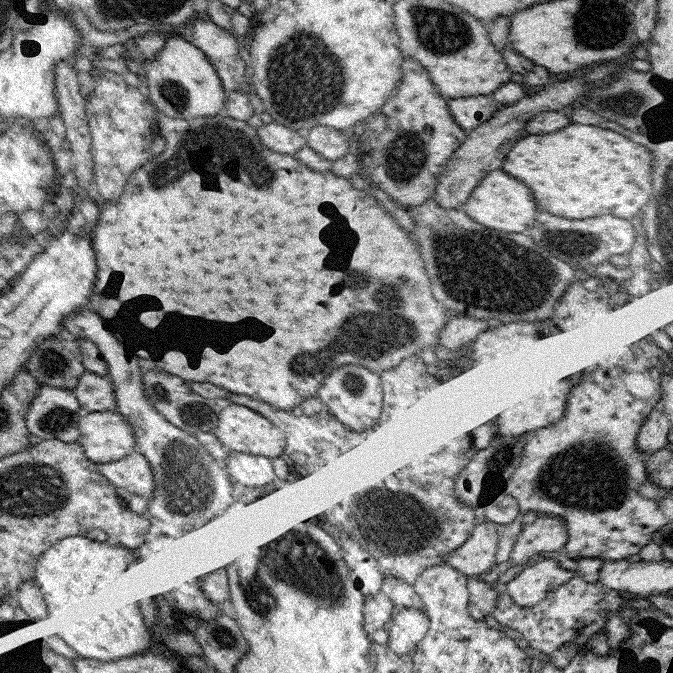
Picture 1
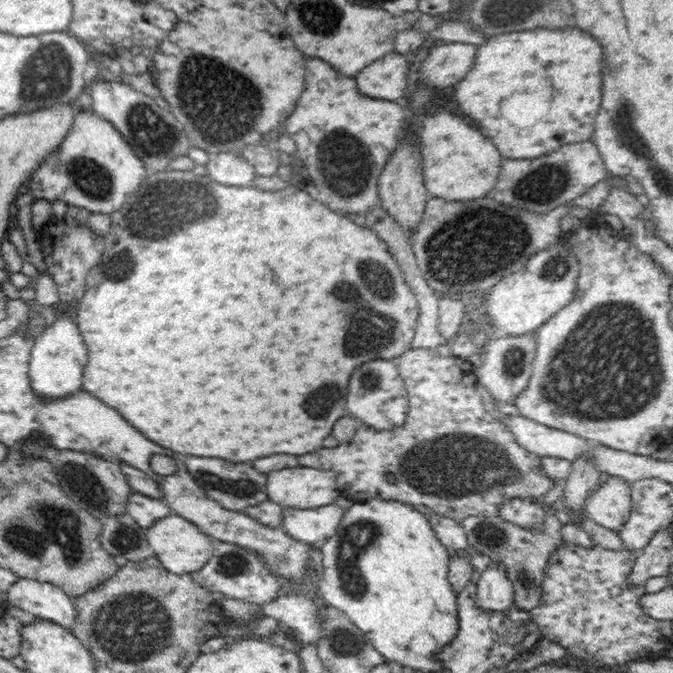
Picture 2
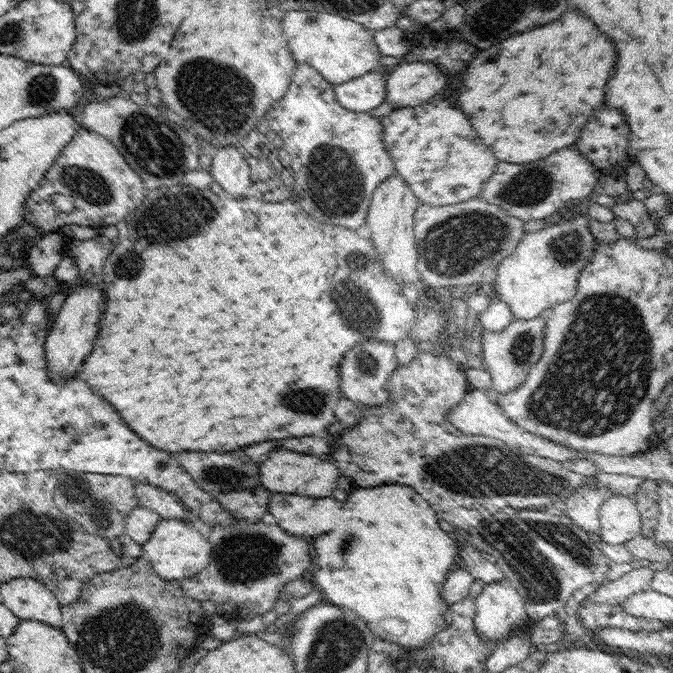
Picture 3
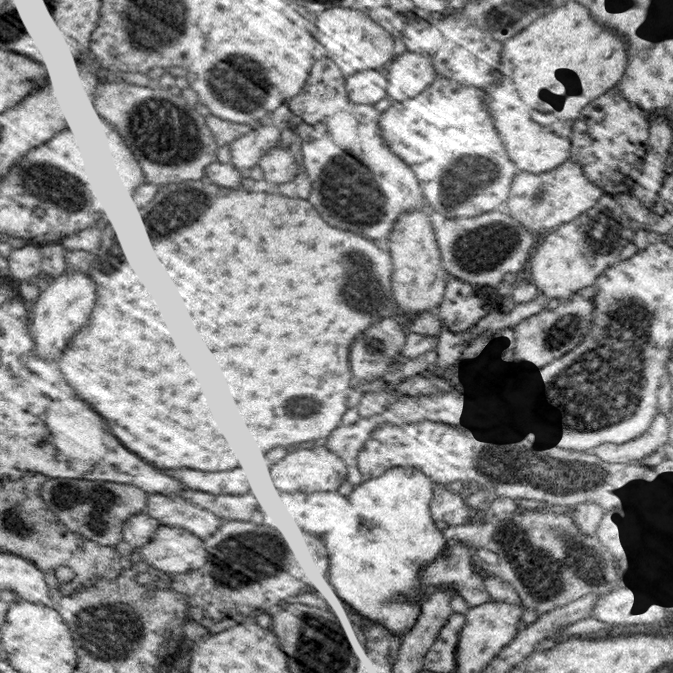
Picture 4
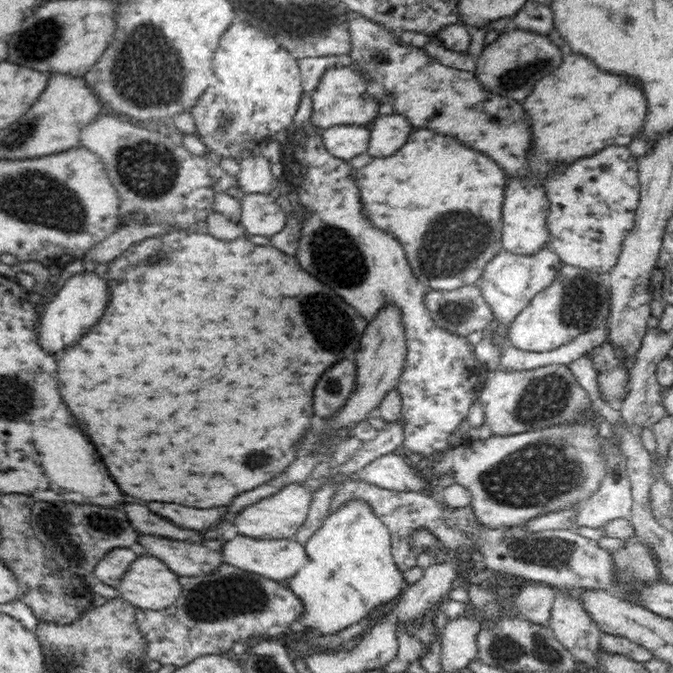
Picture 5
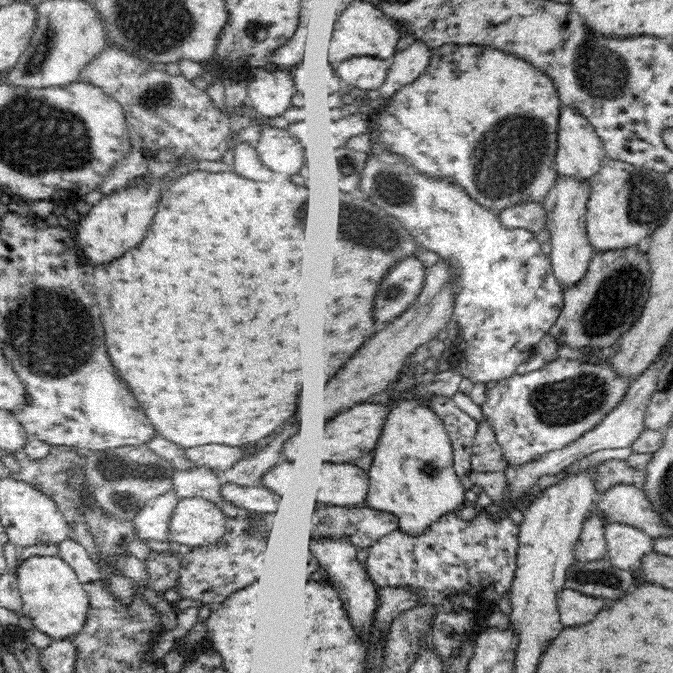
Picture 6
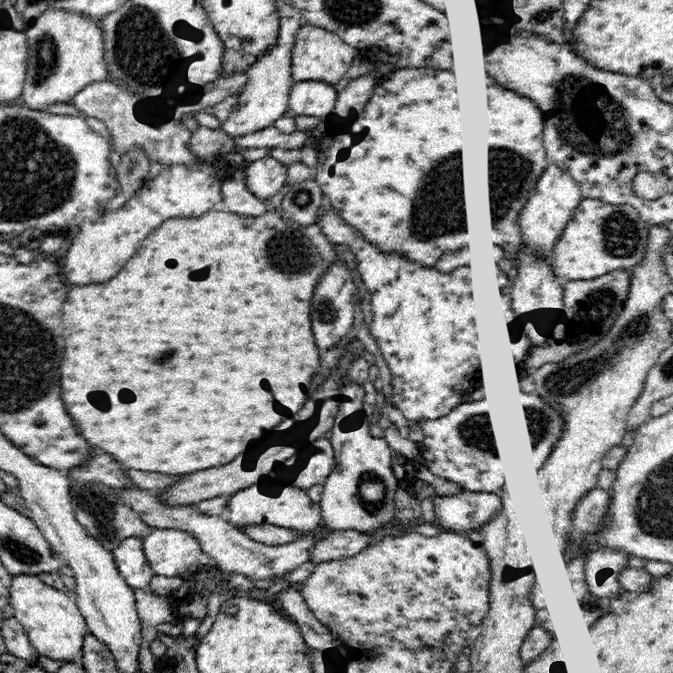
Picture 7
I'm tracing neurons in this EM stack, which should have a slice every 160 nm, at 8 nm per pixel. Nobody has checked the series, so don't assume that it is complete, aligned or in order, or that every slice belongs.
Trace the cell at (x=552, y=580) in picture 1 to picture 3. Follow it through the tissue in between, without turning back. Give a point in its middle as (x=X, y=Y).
(x=620, y=521)

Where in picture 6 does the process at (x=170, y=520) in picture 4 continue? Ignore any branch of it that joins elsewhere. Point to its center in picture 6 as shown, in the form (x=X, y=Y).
(x=256, y=498)

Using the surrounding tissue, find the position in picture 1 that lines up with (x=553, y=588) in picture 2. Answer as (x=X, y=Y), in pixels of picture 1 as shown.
(x=442, y=670)

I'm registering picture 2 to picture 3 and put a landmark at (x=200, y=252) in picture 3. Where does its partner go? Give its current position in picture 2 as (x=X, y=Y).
(x=193, y=244)

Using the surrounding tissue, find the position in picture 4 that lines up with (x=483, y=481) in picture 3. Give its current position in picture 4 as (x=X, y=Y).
(x=491, y=472)

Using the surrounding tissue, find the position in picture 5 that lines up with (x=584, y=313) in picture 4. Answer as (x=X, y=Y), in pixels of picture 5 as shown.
(x=546, y=386)

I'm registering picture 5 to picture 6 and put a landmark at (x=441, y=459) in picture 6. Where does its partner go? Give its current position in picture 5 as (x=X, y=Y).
(x=375, y=541)

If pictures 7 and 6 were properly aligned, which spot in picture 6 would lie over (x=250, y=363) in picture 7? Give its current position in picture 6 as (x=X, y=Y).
(x=264, y=340)

